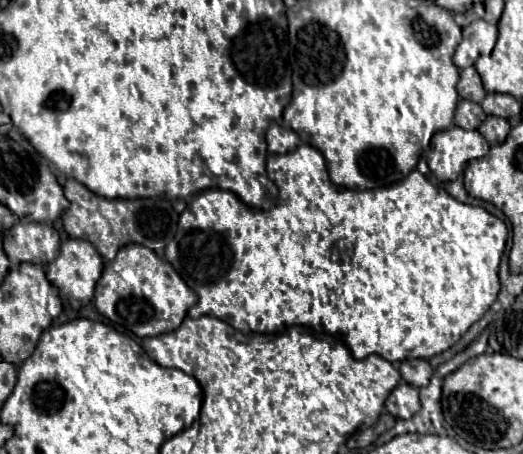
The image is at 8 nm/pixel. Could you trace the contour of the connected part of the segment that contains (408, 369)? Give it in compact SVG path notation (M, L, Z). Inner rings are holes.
M406 359L398 365L402 379L414 387L424 387L428 385L434 369L426 359Z

